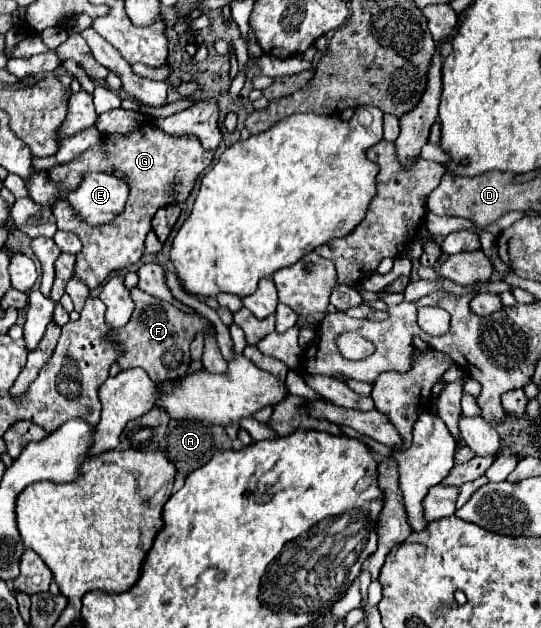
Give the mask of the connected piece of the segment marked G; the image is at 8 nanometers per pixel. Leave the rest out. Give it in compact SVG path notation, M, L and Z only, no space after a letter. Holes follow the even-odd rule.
M142 123L136 131L126 135L102 135L100 145L94 145L74 157L68 163L56 165L48 171L50 179L62 187L56 203L52 205L52 213L58 221L58 229L68 229L78 235L82 241L82 251L76 255L76 269L74 275L82 279L89 289L96 289L112 271L122 269L126 265L134 265L140 261L144 253L144 239L150 233L150 221L154 213L166 205L182 205L194 183L196 177L212 163L214 151L206 151L196 135L182 135L172 137L164 133L154 123ZM86 173L124 173L130 193L124 211L112 221L104 225L86 225L80 215L70 207L66 195L76 189Z

